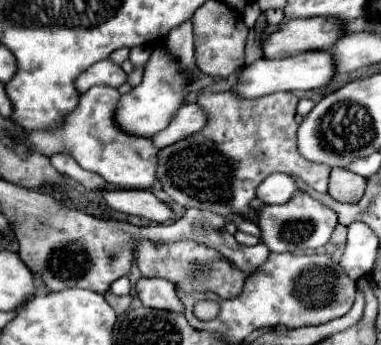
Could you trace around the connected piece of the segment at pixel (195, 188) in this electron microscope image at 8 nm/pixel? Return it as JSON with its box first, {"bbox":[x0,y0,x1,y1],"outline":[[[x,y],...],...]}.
{"bbox":[157,92,331,220],"outline":[[[203,92],[197,98],[197,104],[205,112],[205,128],[161,148],[157,154],[157,176],[161,188],[183,208],[209,210],[227,220],[233,214],[249,218],[249,204],[255,198],[257,186],[275,172],[297,176],[313,190],[321,194],[327,192],[331,168],[307,162],[297,152],[297,102],[299,100],[291,92],[269,94],[267,98],[255,98],[251,102],[231,98],[231,92]]]}

